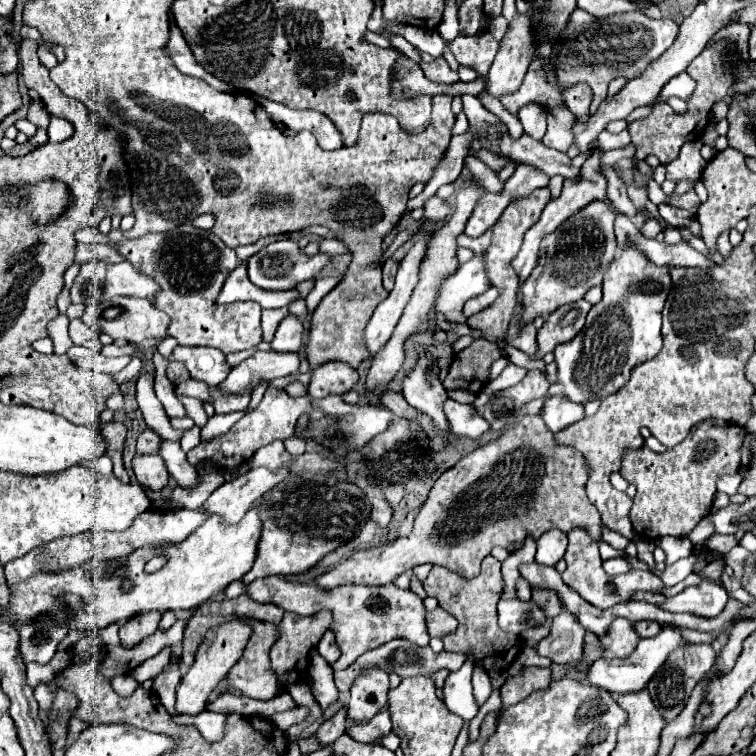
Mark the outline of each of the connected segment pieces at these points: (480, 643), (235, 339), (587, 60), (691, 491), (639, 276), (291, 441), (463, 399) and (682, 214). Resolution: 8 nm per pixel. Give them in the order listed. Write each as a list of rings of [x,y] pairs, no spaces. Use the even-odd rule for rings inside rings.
[[[494,556],[484,558],[482,572],[474,578],[464,578],[456,572],[450,572],[444,566],[432,566],[424,590],[428,596],[436,598],[440,608],[450,612],[460,624],[452,638],[444,638],[444,650],[452,652],[472,652],[474,662],[484,666],[486,670],[490,666],[498,666],[500,670],[508,668],[518,658],[518,636],[506,636],[498,628],[498,612],[496,604],[502,594],[502,576],[500,576],[500,562]]]
[[[184,224],[172,232],[148,234],[136,240],[120,242],[120,252],[142,272],[156,276],[156,282],[164,288],[156,296],[156,308],[172,318],[168,334],[178,340],[180,346],[210,346],[222,354],[240,352],[262,342],[260,330],[260,304],[234,302],[216,306],[214,300],[230,270],[238,266],[234,248],[222,244],[218,236],[208,230]]]
[[[578,8],[572,14],[572,24],[568,24],[568,40],[560,46],[560,60],[556,60],[558,84],[564,88],[564,84],[586,82],[592,88],[592,112],[596,112],[600,102],[606,98],[610,80],[618,76],[628,80],[642,76],[648,64],[660,58],[674,44],[678,32],[680,24],[672,18],[654,20],[642,12],[594,18]]]
[[[706,420],[694,428],[692,438],[688,436],[672,450],[656,454],[642,446],[636,452],[628,452],[622,460],[620,474],[638,490],[630,510],[634,532],[644,540],[686,536],[700,522],[700,518],[710,512],[716,494],[716,480],[722,474],[732,476],[740,470],[742,430],[744,428],[736,424],[714,424]]]
[[[626,240],[604,276],[604,298],[592,306],[584,330],[554,350],[558,366],[558,384],[564,386],[562,394],[572,402],[600,400],[616,394],[630,378],[634,366],[648,362],[662,348],[662,308],[672,288],[670,270],[656,266],[632,242]]]
[[[296,434],[296,436],[292,436],[292,438],[288,438],[286,442],[286,450],[292,454],[292,456],[300,456],[300,454],[304,454],[304,446],[306,446],[306,440],[304,440],[304,436],[300,436],[300,434]]]
[[[452,390],[452,391],[447,391],[448,393],[448,397],[460,402],[461,404],[473,404],[475,399],[476,399],[476,395],[472,394],[468,391],[465,390]]]
[[[660,204],[660,206],[658,206],[658,212],[660,212],[660,216],[662,216],[668,224],[674,224],[674,226],[688,226],[688,228],[692,230],[692,234],[700,238],[698,224],[696,224],[692,212],[688,212],[688,210],[680,210],[680,208],[670,206],[670,204]]]

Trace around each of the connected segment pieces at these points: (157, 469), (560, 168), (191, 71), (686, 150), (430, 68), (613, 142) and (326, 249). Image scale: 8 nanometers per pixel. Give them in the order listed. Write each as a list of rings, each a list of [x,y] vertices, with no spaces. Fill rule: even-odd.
[[[136,454],[132,458],[132,470],[136,480],[150,490],[160,490],[168,482],[168,470],[160,454]]]
[[[504,126],[504,138],[500,144],[500,154],[508,154],[514,162],[524,162],[530,164],[534,168],[538,168],[540,172],[544,172],[546,176],[554,176],[560,174],[564,178],[576,178],[578,176],[578,168],[570,166],[570,158],[564,152],[546,148],[542,142],[534,140],[532,136],[524,134],[520,140],[514,140],[508,136],[508,130]]]
[[[170,26],[170,40],[166,44],[166,54],[172,58],[174,66],[182,72],[182,74],[188,74],[188,76],[196,76],[196,78],[202,78],[206,84],[210,84],[212,88],[216,90],[222,90],[222,92],[234,92],[232,86],[228,86],[226,82],[220,82],[218,78],[214,78],[212,74],[208,74],[204,68],[200,68],[182,36],[182,32],[176,28],[176,26]]]
[[[686,142],[680,148],[680,154],[676,160],[664,164],[666,166],[666,178],[668,180],[682,180],[682,178],[692,178],[694,183],[698,182],[702,176],[702,170],[706,167],[706,160],[702,158],[700,150],[702,142]]]
[[[436,58],[436,60],[430,62],[430,64],[424,64],[424,62],[422,62],[420,68],[422,68],[425,77],[428,76],[430,80],[434,80],[432,82],[441,84],[445,84],[442,82],[448,82],[448,84],[458,82],[458,74],[448,68],[448,64],[446,64],[444,58]]]
[[[628,128],[623,130],[620,134],[611,134],[604,130],[601,132],[594,144],[591,144],[590,148],[595,150],[600,148],[601,150],[608,151],[613,149],[620,149],[631,143],[630,134],[628,134]]]
[[[318,238],[318,246],[320,246],[320,252],[324,252],[324,254],[344,254],[344,252],[348,252],[348,248],[342,244],[342,242],[338,242],[338,240],[330,240],[330,238]]]

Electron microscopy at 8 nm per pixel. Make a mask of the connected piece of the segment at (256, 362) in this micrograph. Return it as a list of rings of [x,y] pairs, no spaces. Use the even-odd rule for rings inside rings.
[[[256,352],[242,364],[234,366],[226,380],[218,384],[218,390],[222,394],[242,394],[246,390],[254,390],[262,380],[298,372],[298,366],[300,360],[296,352]]]

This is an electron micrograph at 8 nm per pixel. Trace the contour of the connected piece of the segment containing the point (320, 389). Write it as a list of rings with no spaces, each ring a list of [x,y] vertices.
[[[338,360],[324,362],[312,370],[308,396],[312,398],[326,398],[330,394],[342,396],[344,392],[352,390],[356,382],[358,382],[358,372],[348,368],[348,364]]]

